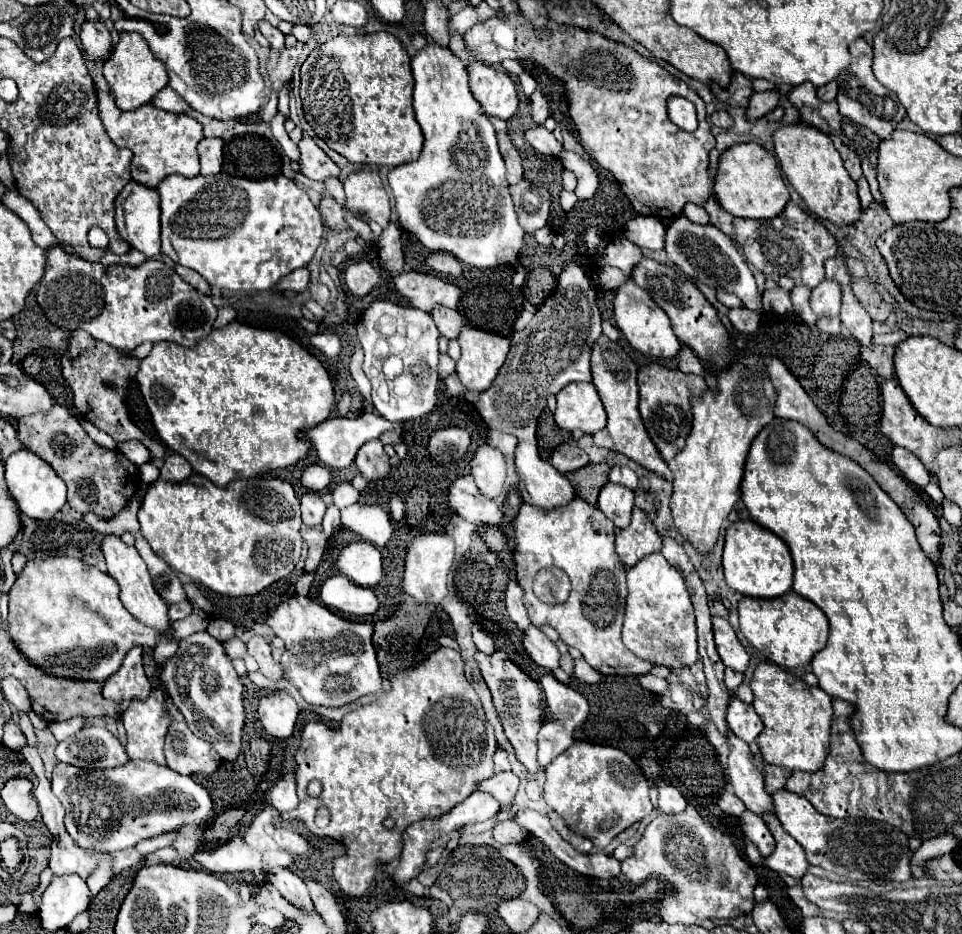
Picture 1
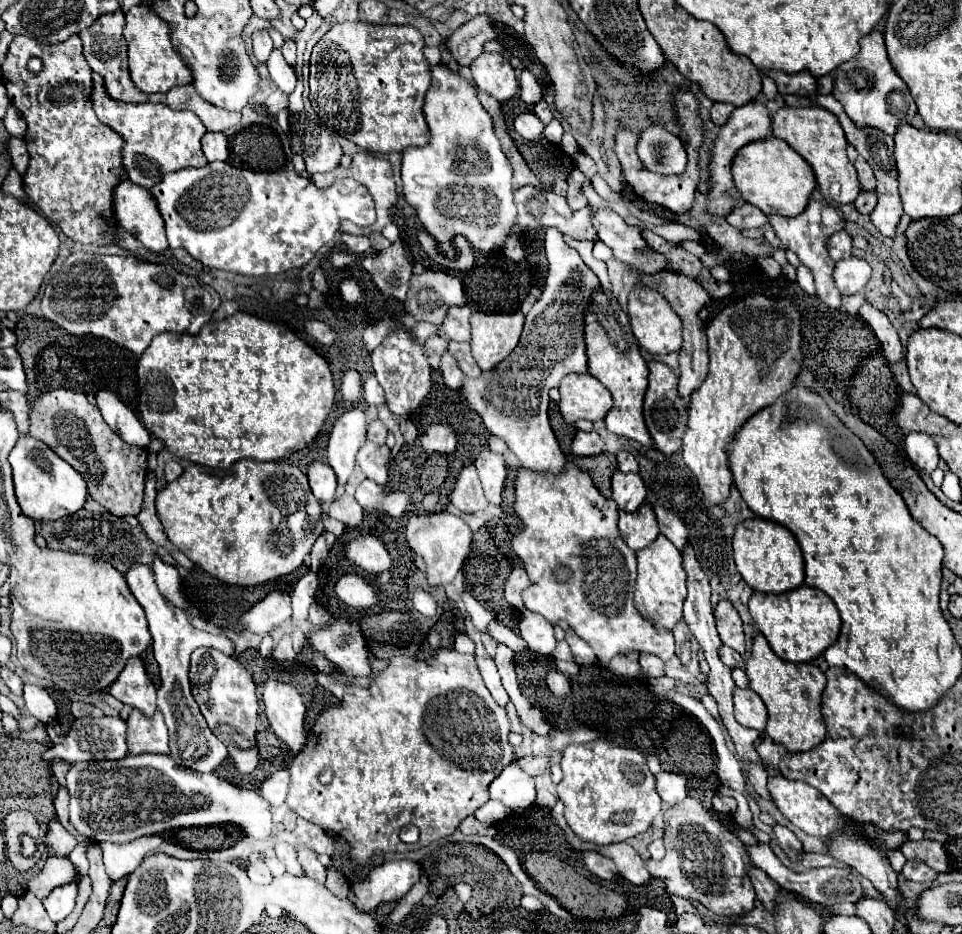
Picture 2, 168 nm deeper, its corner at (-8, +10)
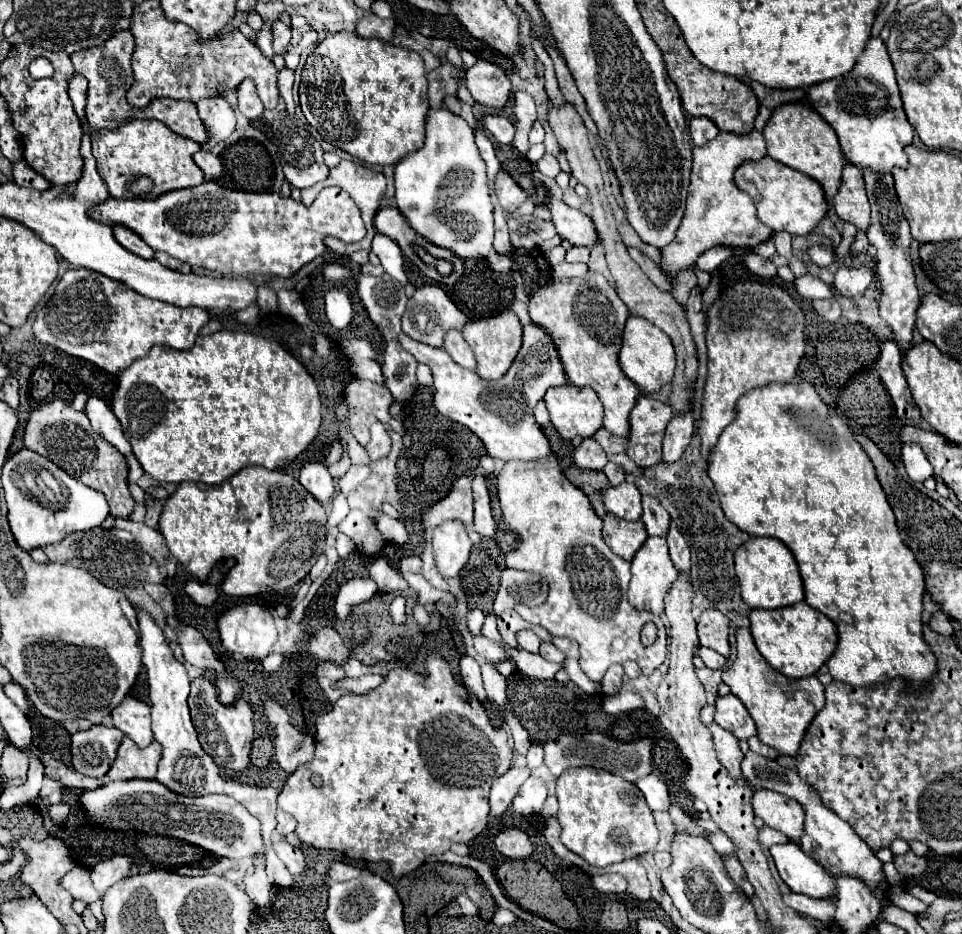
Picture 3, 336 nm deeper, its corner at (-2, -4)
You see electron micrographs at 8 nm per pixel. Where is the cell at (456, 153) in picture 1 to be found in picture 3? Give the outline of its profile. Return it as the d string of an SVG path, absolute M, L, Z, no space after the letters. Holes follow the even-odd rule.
M429 108L425 146L395 166L395 200L411 228L461 258L485 258L493 248L493 202L487 166L469 124L447 108Z

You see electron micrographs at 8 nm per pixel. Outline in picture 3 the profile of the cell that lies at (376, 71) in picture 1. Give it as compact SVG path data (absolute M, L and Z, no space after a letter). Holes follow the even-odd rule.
M355 32L329 34L307 56L307 62L303 66L299 96L307 122L321 134L321 138L337 146L339 150L359 158L361 162L395 166L401 158L423 148L425 118L429 110L427 76L421 56L413 50L393 46L377 38L361 38Z

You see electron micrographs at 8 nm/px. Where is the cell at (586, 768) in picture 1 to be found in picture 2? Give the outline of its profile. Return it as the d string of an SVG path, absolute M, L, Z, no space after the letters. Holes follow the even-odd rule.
M609 740L571 744L563 752L561 768L563 780L557 786L557 794L559 800L565 804L567 824L585 842L593 842L599 846L625 842L637 834L643 834L661 810L661 798L655 792L655 776L649 772L645 756L635 748L621 748Z

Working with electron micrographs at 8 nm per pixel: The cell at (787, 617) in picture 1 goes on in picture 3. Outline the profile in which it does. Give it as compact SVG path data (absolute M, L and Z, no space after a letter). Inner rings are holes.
M797 602L793 606L777 610L753 610L749 614L751 634L761 656L787 678L805 678L815 674L835 652L837 630L835 624L813 610L807 602Z

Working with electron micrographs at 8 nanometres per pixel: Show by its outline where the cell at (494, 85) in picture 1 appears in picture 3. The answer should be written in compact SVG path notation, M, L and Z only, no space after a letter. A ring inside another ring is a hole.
M479 60L465 74L467 88L475 102L489 108L503 108L511 94L511 82L507 74L487 60Z

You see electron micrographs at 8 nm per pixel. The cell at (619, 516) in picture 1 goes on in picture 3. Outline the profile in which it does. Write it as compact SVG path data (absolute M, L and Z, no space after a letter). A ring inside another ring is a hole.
M623 482L619 486L607 486L603 492L603 504L607 512L615 514L621 520L641 518L641 494L629 482Z

